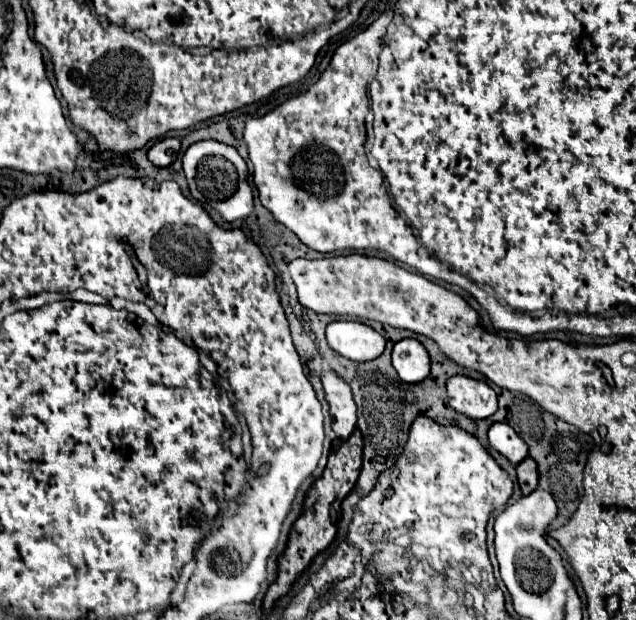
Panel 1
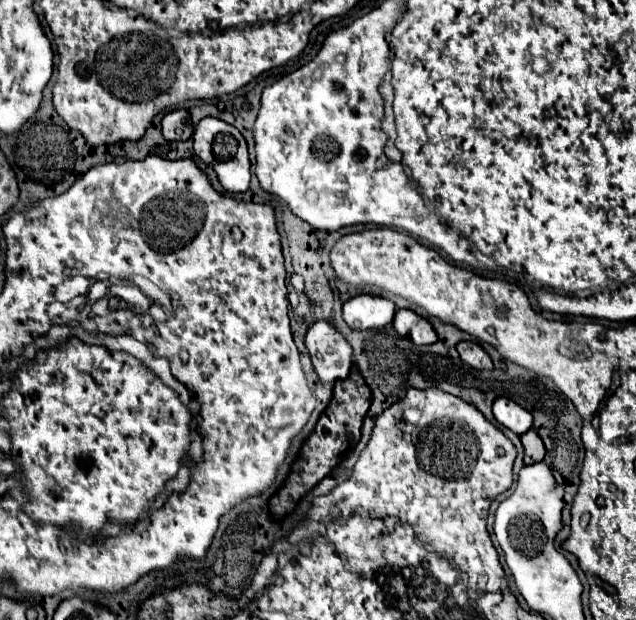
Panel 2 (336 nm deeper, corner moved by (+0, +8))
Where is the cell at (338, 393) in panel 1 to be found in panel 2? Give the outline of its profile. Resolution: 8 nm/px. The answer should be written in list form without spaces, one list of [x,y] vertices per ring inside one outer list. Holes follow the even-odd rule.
[[[326,320],[312,322],[306,334],[306,348],[322,382],[334,384],[348,376],[352,368],[352,348],[334,324]]]

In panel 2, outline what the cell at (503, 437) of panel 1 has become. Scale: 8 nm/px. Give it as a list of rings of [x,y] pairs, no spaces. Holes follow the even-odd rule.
[[[498,398],[498,400],[494,400],[492,412],[494,412],[494,418],[502,426],[510,428],[516,434],[524,434],[526,430],[532,428],[532,416],[530,416],[530,412],[524,410],[520,404],[516,404],[510,398]]]

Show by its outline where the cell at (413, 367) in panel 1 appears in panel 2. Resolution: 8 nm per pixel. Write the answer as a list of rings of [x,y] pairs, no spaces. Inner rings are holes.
[[[396,310],[394,328],[400,336],[410,336],[414,344],[434,344],[438,340],[432,324],[412,310]]]

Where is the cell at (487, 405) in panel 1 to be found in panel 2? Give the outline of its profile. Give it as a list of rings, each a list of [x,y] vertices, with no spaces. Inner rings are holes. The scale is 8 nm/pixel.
[[[460,342],[458,346],[458,354],[462,356],[462,360],[478,370],[492,370],[492,360],[490,356],[484,352],[484,348],[476,342]]]

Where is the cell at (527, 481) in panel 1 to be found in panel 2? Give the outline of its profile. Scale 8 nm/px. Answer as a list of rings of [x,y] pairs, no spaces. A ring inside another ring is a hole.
[[[528,430],[520,438],[524,444],[524,464],[540,462],[544,458],[544,444],[542,444],[540,436],[534,430]]]

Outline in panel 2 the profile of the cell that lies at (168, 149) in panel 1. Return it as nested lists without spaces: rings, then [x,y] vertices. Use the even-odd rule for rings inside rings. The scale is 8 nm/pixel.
[[[172,110],[162,118],[162,134],[166,140],[188,140],[194,132],[188,110]]]

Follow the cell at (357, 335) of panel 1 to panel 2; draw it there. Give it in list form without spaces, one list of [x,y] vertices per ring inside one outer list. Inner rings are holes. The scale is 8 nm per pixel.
[[[358,294],[344,302],[344,320],[354,330],[382,328],[392,322],[394,312],[394,302],[382,296]]]

